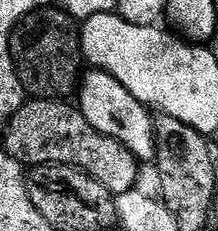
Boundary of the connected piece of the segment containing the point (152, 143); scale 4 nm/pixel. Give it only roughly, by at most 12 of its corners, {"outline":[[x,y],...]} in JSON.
{"outline":[[89,68],[78,108],[136,160],[156,156],[153,114],[114,75]]}

